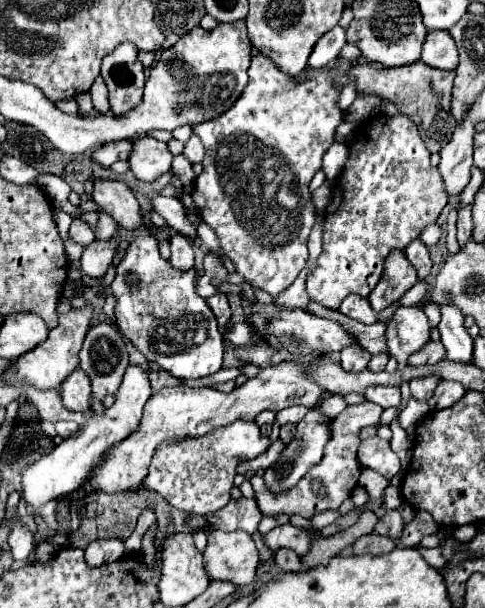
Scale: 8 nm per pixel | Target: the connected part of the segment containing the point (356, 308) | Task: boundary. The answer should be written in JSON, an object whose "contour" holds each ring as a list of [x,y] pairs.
{"contour":[[[349,295],[343,299],[339,311],[359,323],[365,323],[365,325],[371,325],[375,321],[379,321],[379,315],[371,309],[369,301],[365,297],[359,297],[359,295]]]}

